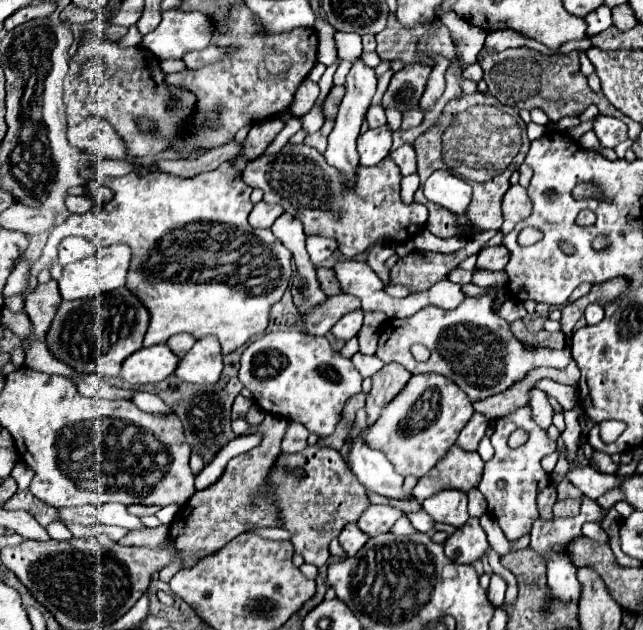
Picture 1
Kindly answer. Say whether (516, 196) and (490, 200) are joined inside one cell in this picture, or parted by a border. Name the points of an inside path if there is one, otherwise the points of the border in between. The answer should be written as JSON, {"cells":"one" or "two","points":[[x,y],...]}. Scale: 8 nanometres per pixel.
{"cells":"two","points":[[501,230],[503,224],[503,212],[501,211],[501,201],[503,200],[504,194],[508,191],[508,188],[510,188],[511,185]]}

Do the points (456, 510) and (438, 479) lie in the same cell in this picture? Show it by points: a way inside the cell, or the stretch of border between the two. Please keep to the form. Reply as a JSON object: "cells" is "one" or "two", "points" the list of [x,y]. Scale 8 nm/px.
{"cells":"two","points":[[422,503],[424,503],[426,498],[430,498],[430,496],[442,492],[442,490],[459,490],[460,492],[467,493]]}

